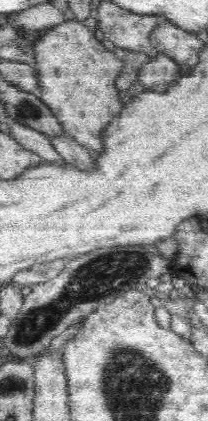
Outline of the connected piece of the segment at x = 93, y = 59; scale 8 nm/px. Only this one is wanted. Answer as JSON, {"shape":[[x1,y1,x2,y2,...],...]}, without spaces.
{"shape":[[70,16,35,42,33,53,38,70,40,99,55,113,65,134,92,153,103,151,103,130,123,110,115,86,123,61,95,39,94,31]]}

